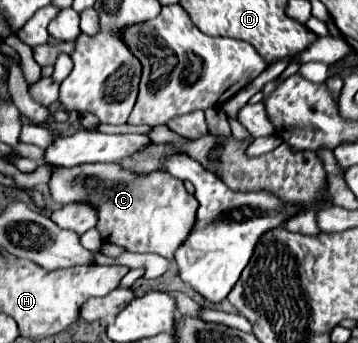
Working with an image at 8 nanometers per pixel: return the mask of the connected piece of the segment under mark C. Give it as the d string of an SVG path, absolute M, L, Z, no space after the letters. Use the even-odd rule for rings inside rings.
M85 164L75 168L57 168L53 172L53 178L49 182L51 198L59 204L73 204L73 202L85 202L91 206L97 206L98 222L97 230L101 232L101 238L109 244L117 244L129 252L153 252L163 258L173 258L175 250L187 240L189 232L195 224L197 214L197 200L191 196L183 182L173 178L167 172L153 172L149 176L137 178L131 172L121 170L117 164Z

